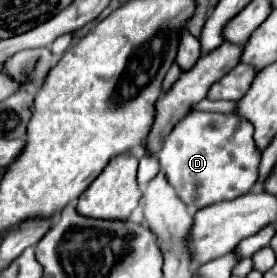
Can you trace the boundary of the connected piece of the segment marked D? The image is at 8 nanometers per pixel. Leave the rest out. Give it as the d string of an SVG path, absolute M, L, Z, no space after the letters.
M189 110L185 118L175 124L157 158L179 198L189 208L205 208L253 190L259 178L261 150L253 140L249 120L243 120L243 116L235 112L221 114Z

